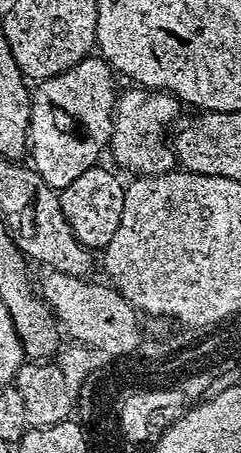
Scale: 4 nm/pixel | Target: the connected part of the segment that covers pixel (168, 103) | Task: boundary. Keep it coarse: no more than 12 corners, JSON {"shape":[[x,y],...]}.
{"shape":[[138,86],[119,100],[109,155],[138,176],[175,171],[180,101]]}

